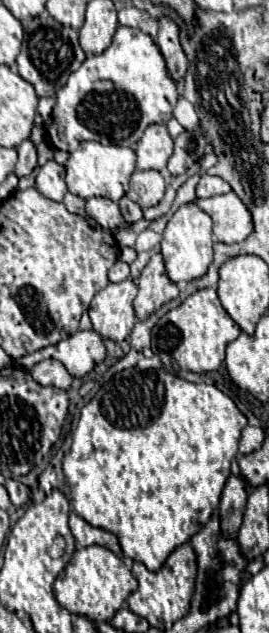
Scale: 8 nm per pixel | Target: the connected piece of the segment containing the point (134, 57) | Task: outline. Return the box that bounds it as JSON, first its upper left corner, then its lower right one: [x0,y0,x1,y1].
[47,26,179,152]

